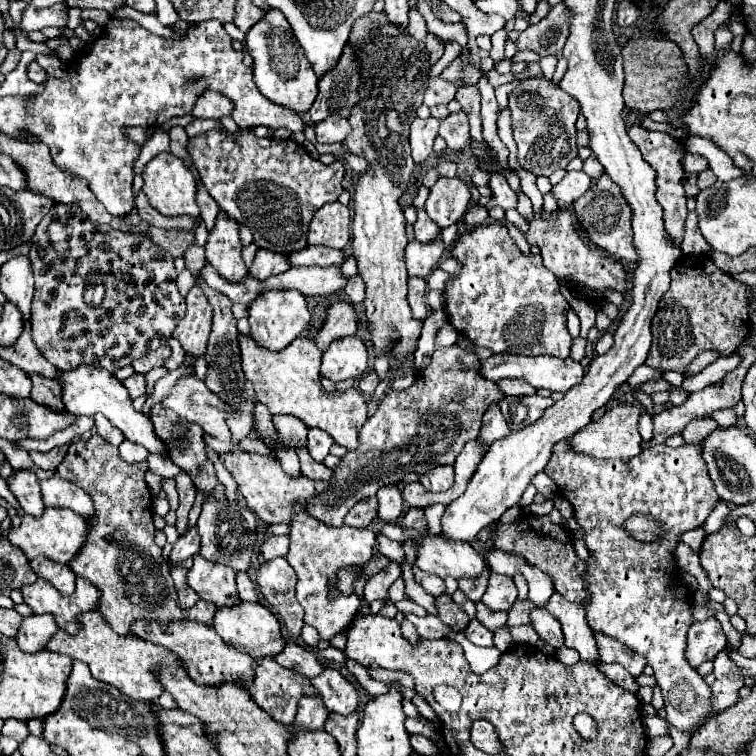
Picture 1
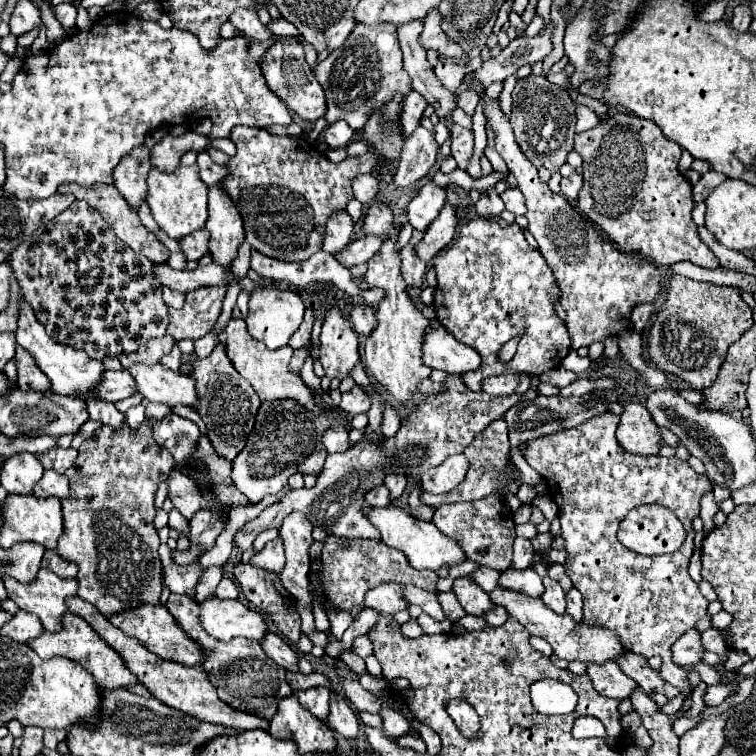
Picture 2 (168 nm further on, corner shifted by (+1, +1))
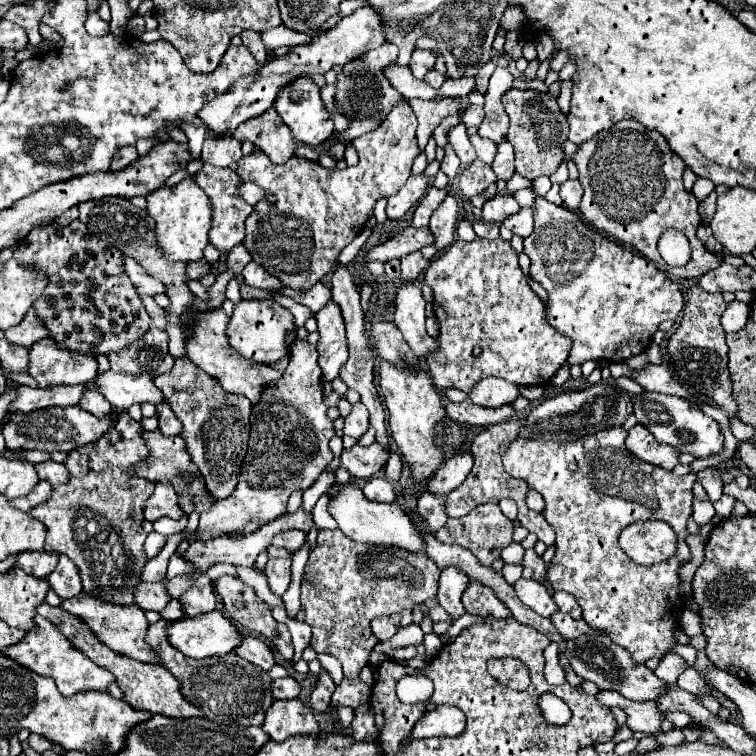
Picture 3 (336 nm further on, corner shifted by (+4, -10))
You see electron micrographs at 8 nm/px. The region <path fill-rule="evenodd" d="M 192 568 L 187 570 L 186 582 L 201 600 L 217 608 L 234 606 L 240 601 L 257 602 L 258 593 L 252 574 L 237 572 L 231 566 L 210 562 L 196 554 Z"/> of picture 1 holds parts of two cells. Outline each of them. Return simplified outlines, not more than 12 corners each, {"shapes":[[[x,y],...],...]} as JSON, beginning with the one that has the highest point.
{"shapes":[[[196,554],[186,582],[217,608],[239,604],[231,566]],[[235,573],[235,587],[241,601],[257,602],[252,574]]]}

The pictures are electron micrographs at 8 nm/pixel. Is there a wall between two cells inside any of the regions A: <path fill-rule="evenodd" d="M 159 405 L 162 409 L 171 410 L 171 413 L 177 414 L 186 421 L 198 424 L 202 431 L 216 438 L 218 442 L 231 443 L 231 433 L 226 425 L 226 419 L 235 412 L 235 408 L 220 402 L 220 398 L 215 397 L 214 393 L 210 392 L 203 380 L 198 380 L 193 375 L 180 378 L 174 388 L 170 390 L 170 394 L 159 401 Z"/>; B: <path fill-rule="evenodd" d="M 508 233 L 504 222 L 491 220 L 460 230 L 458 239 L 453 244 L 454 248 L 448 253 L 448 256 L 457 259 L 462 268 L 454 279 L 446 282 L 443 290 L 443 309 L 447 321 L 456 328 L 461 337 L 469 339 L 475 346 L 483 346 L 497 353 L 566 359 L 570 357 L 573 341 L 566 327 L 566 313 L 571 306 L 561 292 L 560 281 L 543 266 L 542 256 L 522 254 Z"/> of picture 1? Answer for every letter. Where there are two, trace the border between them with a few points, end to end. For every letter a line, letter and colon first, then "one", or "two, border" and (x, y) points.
A: one
B: one

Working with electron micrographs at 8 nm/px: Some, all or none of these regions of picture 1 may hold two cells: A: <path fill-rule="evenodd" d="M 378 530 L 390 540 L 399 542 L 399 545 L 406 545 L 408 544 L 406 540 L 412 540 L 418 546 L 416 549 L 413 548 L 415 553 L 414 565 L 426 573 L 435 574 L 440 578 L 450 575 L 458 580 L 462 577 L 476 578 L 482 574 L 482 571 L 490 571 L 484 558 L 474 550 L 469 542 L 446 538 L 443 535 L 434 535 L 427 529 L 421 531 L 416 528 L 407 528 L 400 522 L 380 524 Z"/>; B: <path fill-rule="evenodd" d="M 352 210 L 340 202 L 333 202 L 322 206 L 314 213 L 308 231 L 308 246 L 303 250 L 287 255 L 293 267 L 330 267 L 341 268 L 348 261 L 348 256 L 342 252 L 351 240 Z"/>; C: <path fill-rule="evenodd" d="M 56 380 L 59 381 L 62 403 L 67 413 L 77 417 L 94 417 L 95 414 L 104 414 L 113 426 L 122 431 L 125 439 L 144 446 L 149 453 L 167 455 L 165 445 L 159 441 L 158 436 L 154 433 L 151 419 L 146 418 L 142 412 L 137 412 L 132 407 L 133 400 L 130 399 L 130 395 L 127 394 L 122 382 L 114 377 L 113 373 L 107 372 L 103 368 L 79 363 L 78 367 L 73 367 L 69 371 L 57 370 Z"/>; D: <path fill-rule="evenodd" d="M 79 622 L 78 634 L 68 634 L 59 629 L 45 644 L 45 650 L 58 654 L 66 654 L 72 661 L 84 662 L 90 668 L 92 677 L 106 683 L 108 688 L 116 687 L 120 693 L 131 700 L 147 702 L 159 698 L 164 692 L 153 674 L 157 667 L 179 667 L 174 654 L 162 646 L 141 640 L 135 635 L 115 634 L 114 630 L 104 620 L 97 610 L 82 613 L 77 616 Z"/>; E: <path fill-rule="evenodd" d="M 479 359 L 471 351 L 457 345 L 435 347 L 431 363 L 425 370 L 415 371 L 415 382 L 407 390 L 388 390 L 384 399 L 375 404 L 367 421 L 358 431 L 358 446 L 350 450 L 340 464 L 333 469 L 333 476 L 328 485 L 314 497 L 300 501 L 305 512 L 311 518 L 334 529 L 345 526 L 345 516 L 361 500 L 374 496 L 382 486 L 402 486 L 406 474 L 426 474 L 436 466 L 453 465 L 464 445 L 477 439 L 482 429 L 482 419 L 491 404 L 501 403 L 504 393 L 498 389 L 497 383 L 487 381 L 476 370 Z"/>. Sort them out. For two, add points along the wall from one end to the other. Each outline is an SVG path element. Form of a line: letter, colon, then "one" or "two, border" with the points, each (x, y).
A: one
B: two, border (308, 245), (327, 245), (341, 250)
C: one
D: one
E: one

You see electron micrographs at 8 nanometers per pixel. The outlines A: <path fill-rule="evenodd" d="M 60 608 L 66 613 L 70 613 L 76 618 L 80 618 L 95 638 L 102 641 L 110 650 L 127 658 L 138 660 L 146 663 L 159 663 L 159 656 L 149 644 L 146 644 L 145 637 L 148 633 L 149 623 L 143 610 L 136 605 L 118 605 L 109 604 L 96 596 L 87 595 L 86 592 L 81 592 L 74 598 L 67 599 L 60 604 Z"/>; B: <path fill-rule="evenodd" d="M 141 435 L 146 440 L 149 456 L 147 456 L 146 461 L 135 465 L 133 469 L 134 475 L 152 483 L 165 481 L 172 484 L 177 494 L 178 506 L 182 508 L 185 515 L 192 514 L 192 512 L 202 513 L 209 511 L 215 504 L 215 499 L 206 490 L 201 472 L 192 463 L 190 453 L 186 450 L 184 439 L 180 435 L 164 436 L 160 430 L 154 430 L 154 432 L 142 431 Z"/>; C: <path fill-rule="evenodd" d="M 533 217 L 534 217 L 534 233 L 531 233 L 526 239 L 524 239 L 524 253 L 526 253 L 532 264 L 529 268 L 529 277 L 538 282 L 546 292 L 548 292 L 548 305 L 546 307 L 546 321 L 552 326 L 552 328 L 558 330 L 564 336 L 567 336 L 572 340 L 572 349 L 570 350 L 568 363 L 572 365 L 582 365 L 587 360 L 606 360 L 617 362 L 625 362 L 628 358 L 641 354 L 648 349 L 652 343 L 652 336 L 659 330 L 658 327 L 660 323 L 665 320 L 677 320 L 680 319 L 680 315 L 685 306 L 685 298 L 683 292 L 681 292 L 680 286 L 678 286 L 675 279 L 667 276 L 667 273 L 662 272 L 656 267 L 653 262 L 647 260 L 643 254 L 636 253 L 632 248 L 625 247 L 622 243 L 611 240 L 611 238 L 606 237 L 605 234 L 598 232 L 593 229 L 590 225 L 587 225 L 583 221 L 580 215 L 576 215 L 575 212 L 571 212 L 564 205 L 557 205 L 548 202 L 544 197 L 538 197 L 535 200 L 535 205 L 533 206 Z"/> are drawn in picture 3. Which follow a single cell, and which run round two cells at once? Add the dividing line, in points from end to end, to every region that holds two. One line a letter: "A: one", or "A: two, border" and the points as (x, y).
A: one
B: one
C: one

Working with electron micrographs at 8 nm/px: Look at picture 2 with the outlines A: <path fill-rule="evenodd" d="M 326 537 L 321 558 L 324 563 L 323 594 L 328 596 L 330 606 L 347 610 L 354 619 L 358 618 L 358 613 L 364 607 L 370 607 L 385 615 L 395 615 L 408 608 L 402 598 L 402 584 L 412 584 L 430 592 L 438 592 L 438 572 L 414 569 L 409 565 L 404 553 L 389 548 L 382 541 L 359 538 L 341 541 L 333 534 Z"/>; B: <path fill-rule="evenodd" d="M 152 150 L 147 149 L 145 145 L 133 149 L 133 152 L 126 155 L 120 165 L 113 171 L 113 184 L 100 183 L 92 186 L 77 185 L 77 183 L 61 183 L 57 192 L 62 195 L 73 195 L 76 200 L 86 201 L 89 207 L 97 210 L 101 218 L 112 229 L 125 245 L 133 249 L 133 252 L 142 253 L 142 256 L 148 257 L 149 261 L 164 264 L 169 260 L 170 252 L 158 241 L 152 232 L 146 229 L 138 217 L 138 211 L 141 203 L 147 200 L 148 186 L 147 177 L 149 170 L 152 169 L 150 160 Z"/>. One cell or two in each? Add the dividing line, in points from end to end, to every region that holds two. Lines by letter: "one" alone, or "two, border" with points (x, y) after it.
A: two, border (402, 583), (395, 581), (379, 583), (364, 595), (364, 606)
B: two, border (114, 183), (114, 186), (124, 200), (136, 212)

